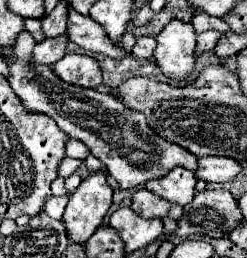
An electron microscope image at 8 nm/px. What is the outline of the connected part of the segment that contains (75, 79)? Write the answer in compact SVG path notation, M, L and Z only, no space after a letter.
M64 55L62 61L58 61L52 71L70 85L78 85L78 87L88 87L88 89L96 89L102 85L102 71L98 67L98 63L92 57L84 57L84 55Z

